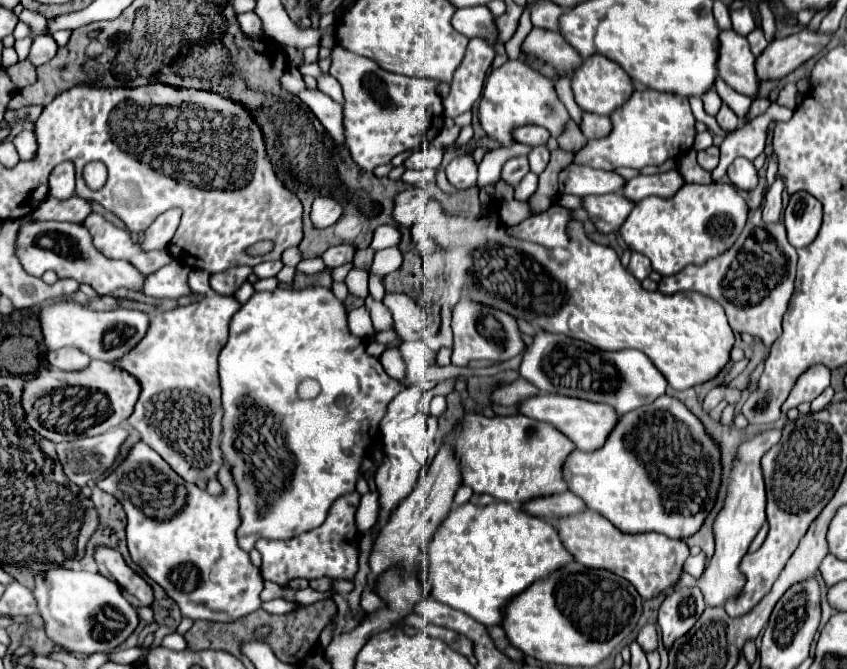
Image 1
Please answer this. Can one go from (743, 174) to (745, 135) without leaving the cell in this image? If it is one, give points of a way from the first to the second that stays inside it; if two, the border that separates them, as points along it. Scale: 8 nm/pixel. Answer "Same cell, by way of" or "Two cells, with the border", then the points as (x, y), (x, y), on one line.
Two cells, with the border (726, 180), (728, 166), (736, 158), (742, 157), (750, 160), (750, 162), (753, 162)

